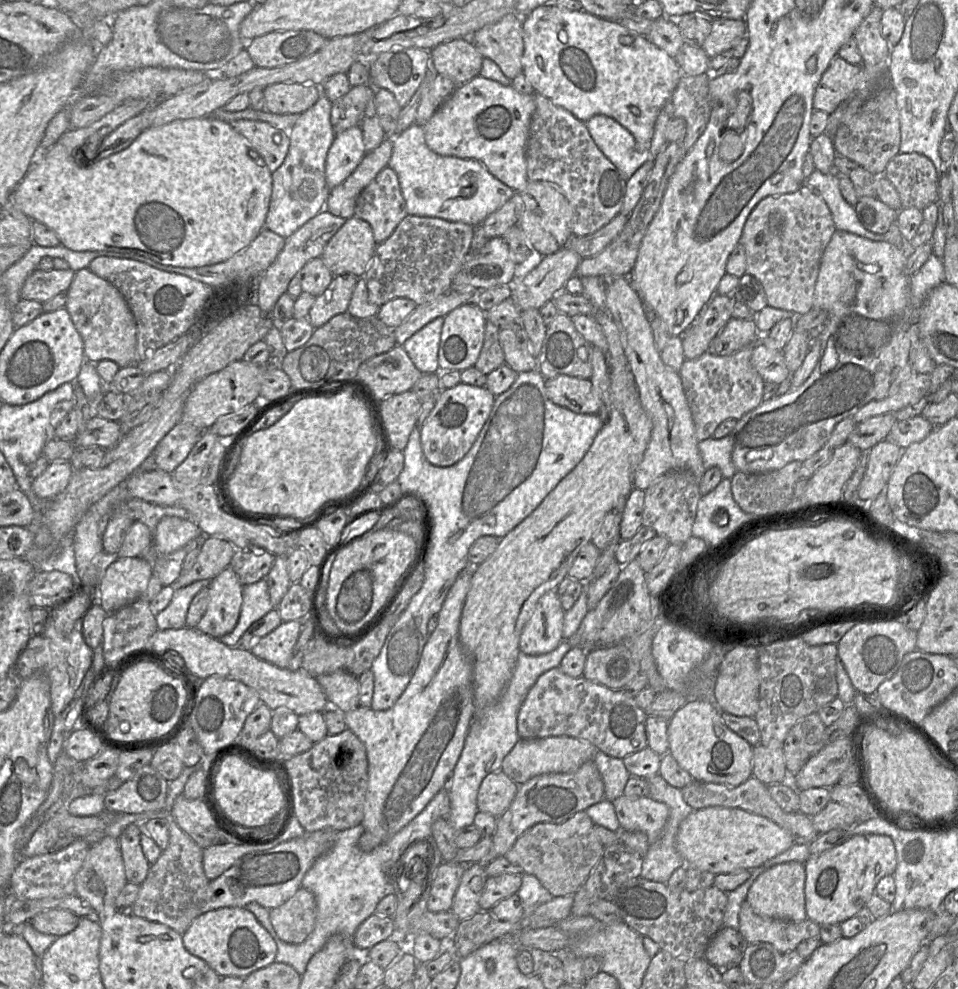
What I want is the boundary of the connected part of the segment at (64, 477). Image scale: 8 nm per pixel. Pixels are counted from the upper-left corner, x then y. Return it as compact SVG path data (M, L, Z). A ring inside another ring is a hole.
M69 460L54 461L42 475L32 480L32 490L41 499L51 499L66 489L73 471Z

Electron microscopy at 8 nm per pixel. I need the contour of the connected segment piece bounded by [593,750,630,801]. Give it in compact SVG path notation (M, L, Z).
M599 750L593 761L603 780L604 798L613 801L623 795L625 784L630 777L623 760Z

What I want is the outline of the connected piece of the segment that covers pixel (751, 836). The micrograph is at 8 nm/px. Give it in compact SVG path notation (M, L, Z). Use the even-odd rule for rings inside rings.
M711 806L693 810L682 820L676 848L686 866L713 874L754 869L794 844L791 834L770 819L740 808Z

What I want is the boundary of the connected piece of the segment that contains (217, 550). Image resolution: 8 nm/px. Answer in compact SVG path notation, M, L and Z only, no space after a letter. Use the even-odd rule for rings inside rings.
M204 536L200 542L200 554L190 570L183 570L177 581L175 589L182 588L199 580L212 580L225 568L236 552L235 546L229 541L219 538Z

